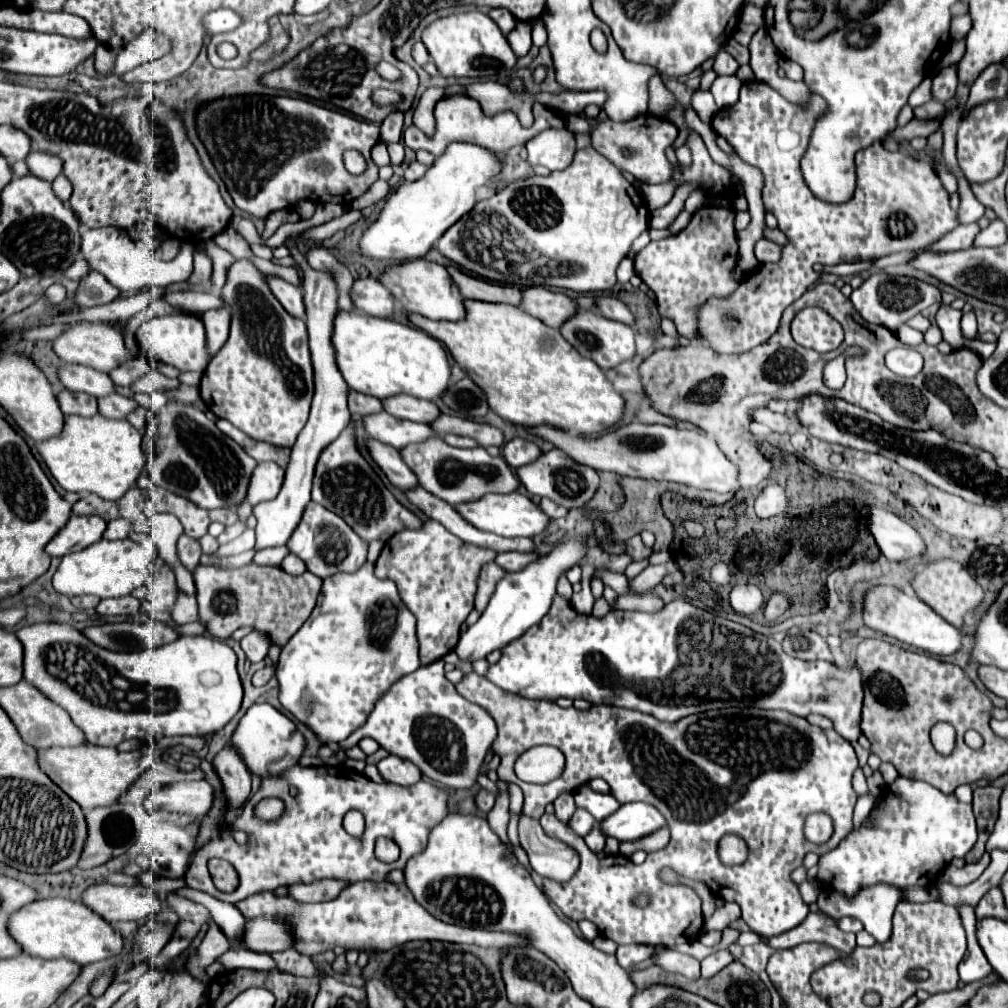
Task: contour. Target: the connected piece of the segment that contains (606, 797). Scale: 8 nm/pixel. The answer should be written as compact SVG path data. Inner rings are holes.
M583 784L577 792L575 792L575 804L579 808L589 810L597 822L605 820L607 816L611 816L613 812L619 810L619 802L611 796L611 794L599 794L595 790L591 790L587 784Z

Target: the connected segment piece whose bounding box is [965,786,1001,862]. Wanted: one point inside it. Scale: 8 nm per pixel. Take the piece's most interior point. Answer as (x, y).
(985, 800)

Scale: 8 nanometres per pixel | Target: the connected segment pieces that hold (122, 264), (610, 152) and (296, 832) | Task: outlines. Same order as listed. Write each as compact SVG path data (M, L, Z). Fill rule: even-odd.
M105 226L81 232L81 256L87 260L89 268L103 274L107 282L111 282L121 292L137 292L151 286L167 288L169 284L185 282L193 272L193 250L193 244L181 242L181 252L177 254L177 258L171 262L161 262L153 256L145 256L143 252L139 252L123 228Z
M647 112L645 116L637 116L629 122L613 122L609 118L597 122L591 130L591 142L599 154L611 160L619 170L635 176L635 180L647 184L663 184L671 178L671 164L665 158L665 148L675 142L677 134L679 130L673 122Z
M317 766L317 768L291 768L281 778L265 778L253 794L237 820L233 822L235 830L247 834L247 844L237 844L231 838L231 832L221 834L215 840L209 840L193 858L185 882L189 888L211 894L223 902L241 902L251 894L261 890L275 890L277 886L291 884L309 884L321 878L343 878L349 882L359 880L385 880L385 874L395 868L403 868L405 862L425 850L427 836L433 826L437 826L447 816L449 792L437 788L431 782L417 782L413 786L397 784L377 784L363 774L355 774L345 766ZM289 786L297 788L297 796L289 794ZM263 798L279 798L285 802L285 810L277 820L261 820L255 816L255 806ZM349 810L361 810L365 816L365 834L357 840L349 836L343 828L343 816ZM377 836L397 840L401 856L393 864L385 864L375 858L373 846ZM209 858L227 860L239 874L239 886L235 892L225 894L213 886L213 880L207 870Z

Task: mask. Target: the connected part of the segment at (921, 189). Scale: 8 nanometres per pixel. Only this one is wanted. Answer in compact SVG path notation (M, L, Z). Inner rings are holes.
M753 80L743 84L733 108L721 108L711 120L717 136L725 138L741 160L763 172L765 210L777 218L779 230L789 238L777 264L759 266L727 300L711 300L701 308L699 334L719 354L741 354L769 340L779 328L783 310L817 282L819 274L811 268L813 264L831 266L839 262L877 260L901 250L919 250L959 224L957 212L949 206L949 194L933 172L933 166L925 160L913 160L905 152L889 152L881 142L857 152L857 186L851 200L831 204L813 196L801 176L799 162L809 146L813 124L825 112L827 104L817 94L809 106L801 110L789 104L777 90L769 88L769 84ZM725 314L737 320L725 326Z

